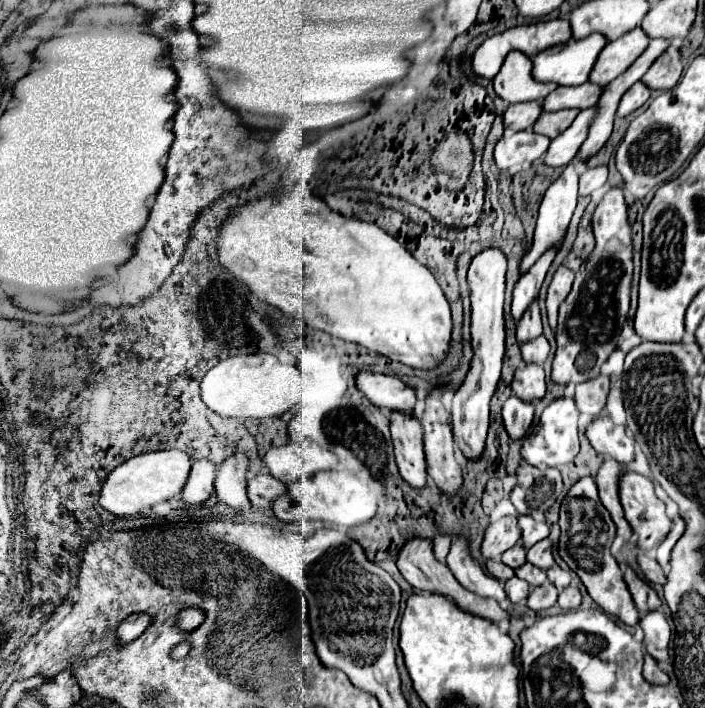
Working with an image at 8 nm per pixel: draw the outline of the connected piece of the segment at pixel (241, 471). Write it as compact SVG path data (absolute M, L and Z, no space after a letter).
M244 453L228 457L218 469L214 481L216 495L222 503L230 505L232 509L240 511L250 509L250 501L246 495L246 471L248 471L248 457Z

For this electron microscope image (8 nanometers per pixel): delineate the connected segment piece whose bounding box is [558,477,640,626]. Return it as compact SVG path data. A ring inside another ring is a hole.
M584 477L572 485L568 495L560 505L560 543L558 553L568 563L572 571L576 571L586 585L590 597L612 617L618 617L624 625L634 626L639 620L639 614L634 601L624 583L622 571L616 559L610 553L610 543L614 541L614 525L606 519L606 509L600 505L596 481L592 477Z

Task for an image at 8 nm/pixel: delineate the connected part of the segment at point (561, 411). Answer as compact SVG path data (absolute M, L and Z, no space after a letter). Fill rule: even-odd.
M562 395L556 401L552 401L544 411L538 421L538 425L532 427L528 437L524 439L522 445L522 457L526 463L534 467L560 467L566 463L572 463L574 457L578 455L580 441L578 441L578 409L576 401L572 395Z

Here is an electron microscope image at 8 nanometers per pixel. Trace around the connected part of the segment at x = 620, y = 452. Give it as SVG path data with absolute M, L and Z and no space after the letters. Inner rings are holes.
M598 417L594 419L588 427L586 427L586 439L590 441L590 445L600 453L600 455L608 455L614 457L620 463L630 463L634 461L634 439L626 433L624 425L616 425L612 423L608 417Z

